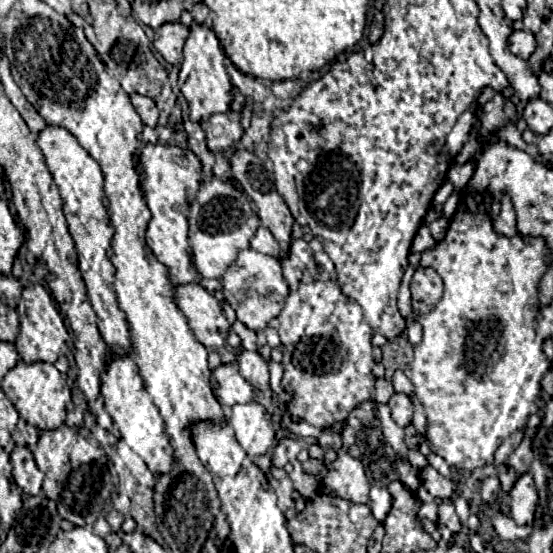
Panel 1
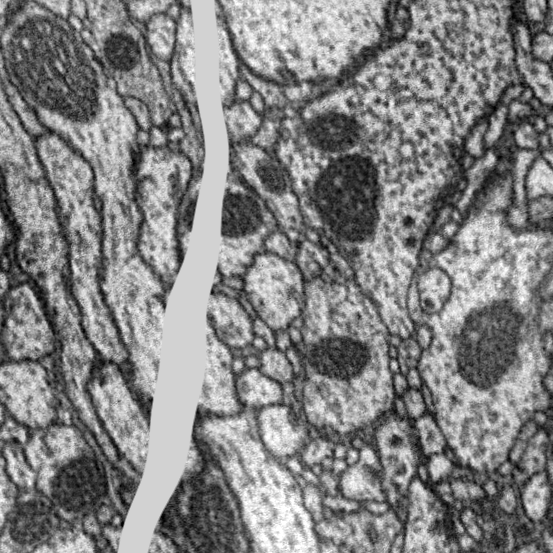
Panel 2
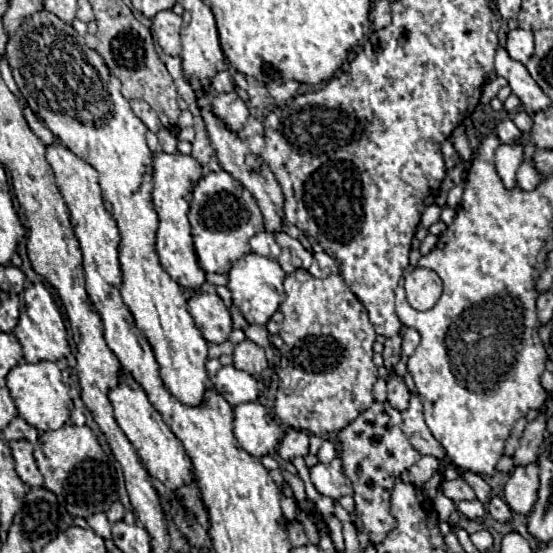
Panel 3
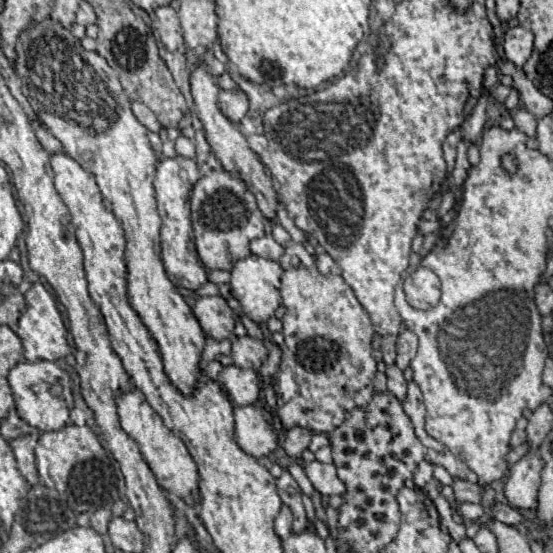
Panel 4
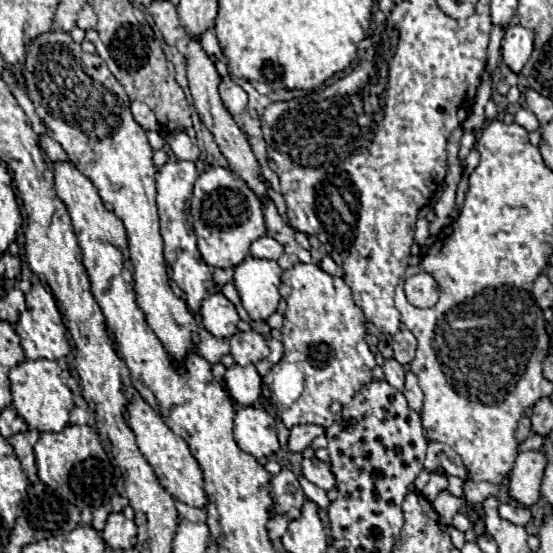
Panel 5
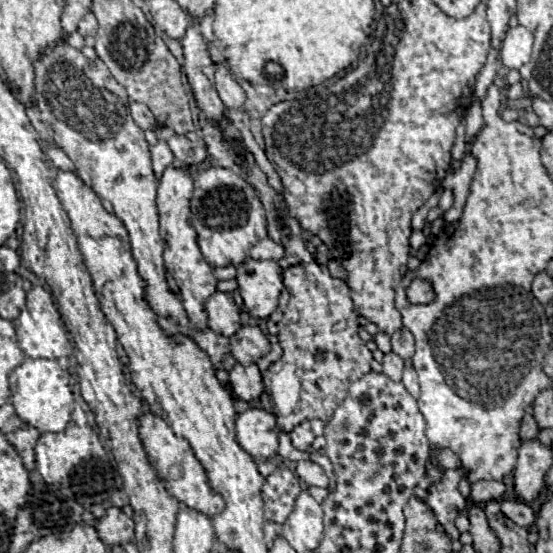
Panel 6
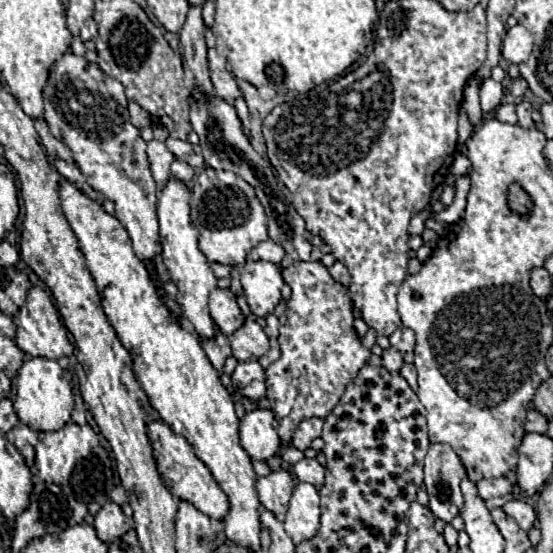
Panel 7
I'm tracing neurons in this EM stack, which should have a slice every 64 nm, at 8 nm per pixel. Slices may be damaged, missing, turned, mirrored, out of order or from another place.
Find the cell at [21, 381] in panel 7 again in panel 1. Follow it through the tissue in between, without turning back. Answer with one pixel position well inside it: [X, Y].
[38, 390]

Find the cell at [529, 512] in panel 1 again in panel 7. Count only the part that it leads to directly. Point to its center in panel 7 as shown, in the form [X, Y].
[537, 452]

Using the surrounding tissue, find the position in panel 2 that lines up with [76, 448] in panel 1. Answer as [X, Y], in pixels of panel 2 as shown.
[66, 447]

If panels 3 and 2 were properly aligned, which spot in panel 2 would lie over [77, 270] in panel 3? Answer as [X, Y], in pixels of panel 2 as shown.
[64, 269]

